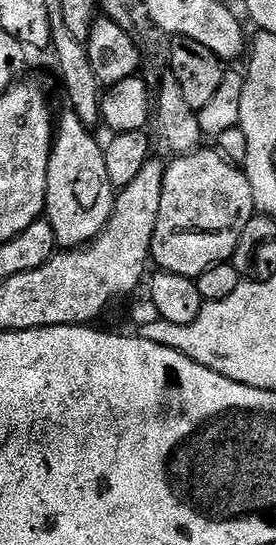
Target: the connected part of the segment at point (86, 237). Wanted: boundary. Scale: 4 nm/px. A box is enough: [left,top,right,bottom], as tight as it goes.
[45,111,117,247]

